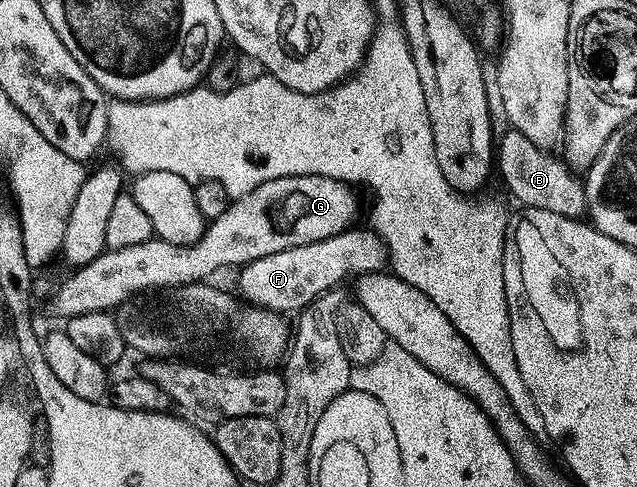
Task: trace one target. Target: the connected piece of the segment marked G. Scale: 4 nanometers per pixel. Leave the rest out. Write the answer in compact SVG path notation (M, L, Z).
M282 176L281 178L273 178L269 182L261 182L261 186L253 186L253 190L249 190L249 194L244 196L234 197L228 203L227 208L217 218L212 219L210 223L204 227L203 237L196 240L193 244L174 244L173 242L165 242L158 238L152 238L145 242L137 242L137 246L121 246L120 248L107 248L99 257L94 258L88 265L81 265L76 267L71 273L72 276L67 276L62 281L58 281L57 287L49 301L49 307L56 312L60 318L68 316L76 316L77 314L89 314L90 312L111 312L118 309L119 305L131 299L133 296L140 294L150 293L152 290L161 288L176 288L182 284L193 284L196 282L206 281L211 278L218 268L231 268L242 266L249 261L256 260L257 258L265 258L265 254L277 254L277 250L289 250L289 246L303 246L309 242L321 242L321 238L333 238L335 234L346 232L348 228L356 223L355 220L355 196L353 193L352 185L343 184L339 180L333 178L325 178L324 176Z

